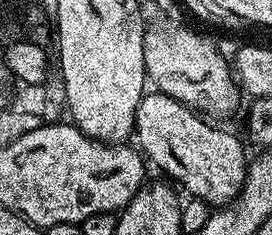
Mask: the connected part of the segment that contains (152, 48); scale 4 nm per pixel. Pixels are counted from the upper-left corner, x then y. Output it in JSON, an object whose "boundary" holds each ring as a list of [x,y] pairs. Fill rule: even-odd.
{"boundary":[[[164,25],[160,30],[149,28],[144,34],[144,71],[159,92],[173,97],[189,109],[208,113],[232,113],[240,105],[242,90],[238,84],[233,66],[220,54],[220,49],[208,37],[187,29],[184,25]]]}

